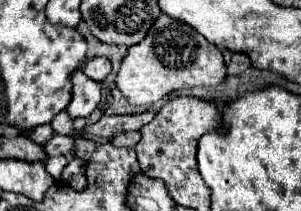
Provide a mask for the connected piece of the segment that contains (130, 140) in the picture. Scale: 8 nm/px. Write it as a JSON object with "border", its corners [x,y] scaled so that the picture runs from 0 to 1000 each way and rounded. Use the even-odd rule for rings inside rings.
{"border":[[[422,621],[422,630],[402,630],[402,640],[375,649],[369,678],[382,697],[449,697],[462,678],[462,659],[468,659],[468,630],[462,621]]]}

